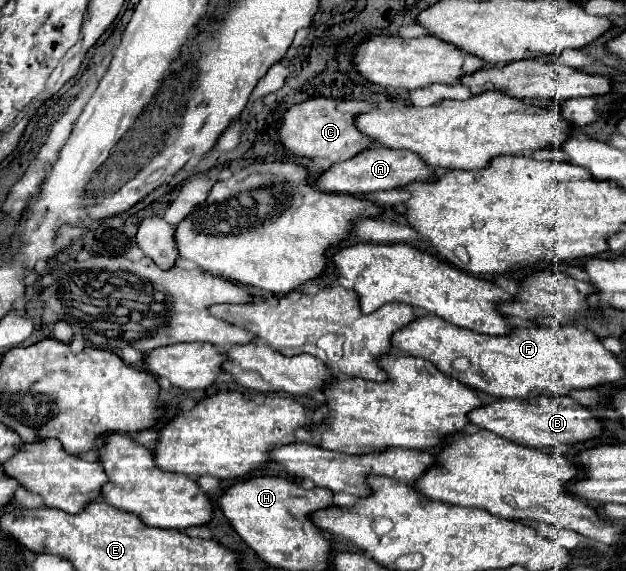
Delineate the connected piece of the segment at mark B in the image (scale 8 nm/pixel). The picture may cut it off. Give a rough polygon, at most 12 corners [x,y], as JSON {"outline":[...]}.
{"outline":[[569,396],[501,398],[469,412],[523,446],[575,444],[603,424]]}

